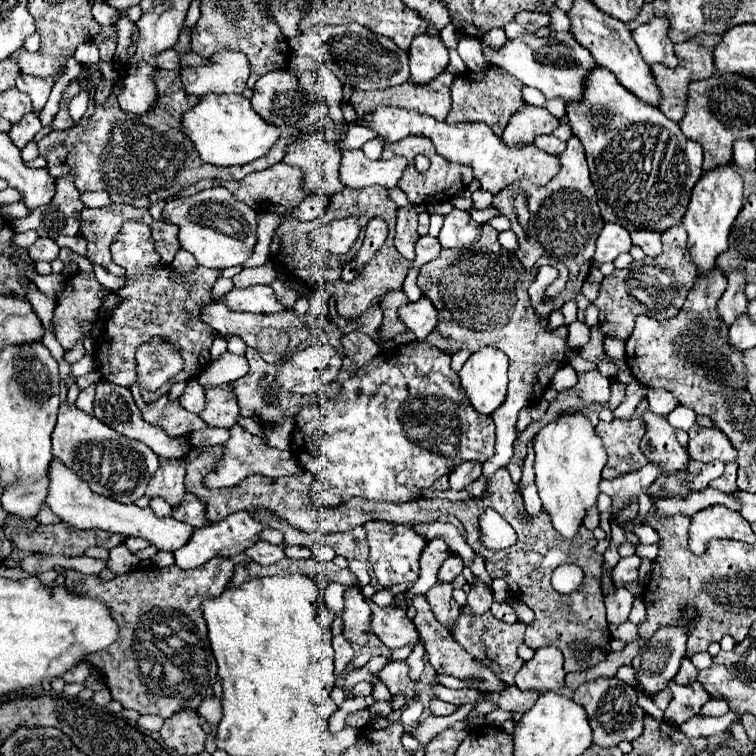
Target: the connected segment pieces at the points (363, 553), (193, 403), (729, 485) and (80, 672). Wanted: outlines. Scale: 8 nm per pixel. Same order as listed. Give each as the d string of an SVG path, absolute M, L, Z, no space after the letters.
M354 528L350 532L344 534L328 534L326 542L336 550L336 554L344 556L346 560L360 560L368 565L369 575L371 577L370 584L374 586L375 574L372 565L368 562L368 544L366 544L366 532L364 528Z
M192 380L184 394L180 396L180 402L182 406L188 410L188 412L194 412L194 414L200 414L204 410L204 404L206 404L206 396L204 396L204 388L198 384L198 380Z
M732 462L732 464L726 464L726 470L720 478L716 478L710 486L716 488L716 490L722 490L722 492L736 492L738 486L736 486L736 470L738 470L738 464Z
M80 662L80 664L76 664L72 670L68 670L62 678L70 684L70 682L78 682L78 684L84 684L84 680L86 680L86 676L90 674L90 666L86 664L86 662Z

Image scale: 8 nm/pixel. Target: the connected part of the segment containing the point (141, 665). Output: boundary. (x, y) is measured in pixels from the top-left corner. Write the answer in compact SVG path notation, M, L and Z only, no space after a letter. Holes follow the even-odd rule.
M212 558L204 566L194 570L182 570L178 566L168 568L136 568L130 574L116 576L108 582L102 582L98 576L84 576L76 570L66 572L66 586L72 594L96 598L108 606L110 616L114 616L118 624L118 638L106 650L92 652L88 656L88 664L98 668L104 674L104 682L112 692L112 698L118 700L124 708L136 710L140 714L156 714L162 718L170 718L176 710L192 708L196 710L200 702L212 696L212 686L218 678L216 660L210 652L208 628L204 624L204 616L200 610L202 598L220 596L234 576L232 558ZM160 640L166 642L174 652L160 652Z

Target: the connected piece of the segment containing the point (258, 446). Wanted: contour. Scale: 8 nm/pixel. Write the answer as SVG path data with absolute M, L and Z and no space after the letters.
M234 426L230 432L230 438L222 444L224 454L222 460L214 466L214 470L210 470L204 478L204 484L208 488L226 488L226 486L236 486L238 482L242 482L244 478L252 476L252 474L262 474L268 478L280 478L280 476L294 476L300 474L302 468L298 466L296 458L292 456L290 450L274 450L268 448L264 444L262 438L252 436L248 430L244 430L242 426Z

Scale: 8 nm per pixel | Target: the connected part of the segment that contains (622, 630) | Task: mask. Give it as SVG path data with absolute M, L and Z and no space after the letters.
M622 622L622 624L610 624L610 634L612 638L620 638L628 644L628 640L632 642L638 636L638 628L632 622Z

